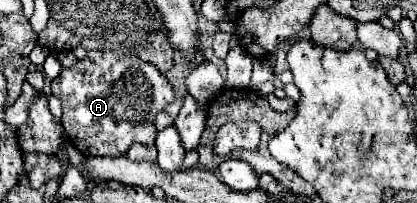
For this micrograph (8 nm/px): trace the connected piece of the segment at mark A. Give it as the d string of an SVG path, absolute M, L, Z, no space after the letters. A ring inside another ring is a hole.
M90 50L84 60L62 68L50 92L62 102L62 126L84 156L122 156L132 144L154 146L154 118L174 102L174 88L150 62L138 56Z

